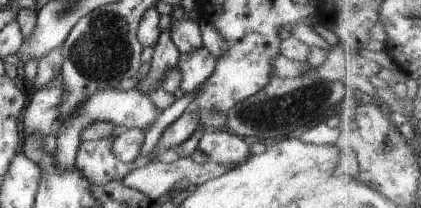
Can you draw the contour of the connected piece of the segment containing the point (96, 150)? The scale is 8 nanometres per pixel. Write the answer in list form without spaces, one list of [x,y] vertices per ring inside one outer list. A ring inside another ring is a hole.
[[[112,136],[83,141],[76,151],[74,169],[93,184],[105,184],[109,180],[123,179],[135,168],[135,164],[131,161],[117,160],[113,156],[111,144],[113,144]]]

